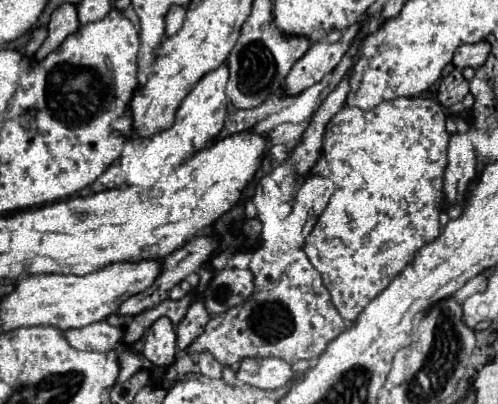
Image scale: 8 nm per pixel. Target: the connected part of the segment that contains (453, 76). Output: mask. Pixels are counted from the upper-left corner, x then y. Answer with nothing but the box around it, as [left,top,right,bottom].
[438,70,470,108]

